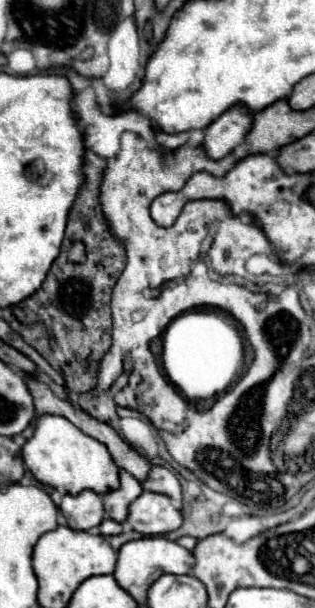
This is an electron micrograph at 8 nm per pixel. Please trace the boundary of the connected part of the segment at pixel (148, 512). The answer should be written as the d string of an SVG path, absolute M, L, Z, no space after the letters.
M144 491L130 503L126 523L142 535L164 535L182 525L182 515L170 505L166 495Z

